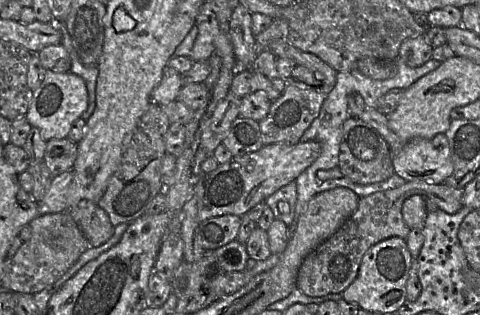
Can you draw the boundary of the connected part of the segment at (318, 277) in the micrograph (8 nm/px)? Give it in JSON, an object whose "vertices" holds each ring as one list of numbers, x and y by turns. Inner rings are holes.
{"vertices":[[423,180,406,181,397,188,361,197,352,216,304,258,298,270,296,288,310,297,343,293,356,279,362,258,373,245,391,237,407,239,410,228,404,222,402,205,408,197,415,194,432,200,448,214,455,214,463,207,463,189]]}

